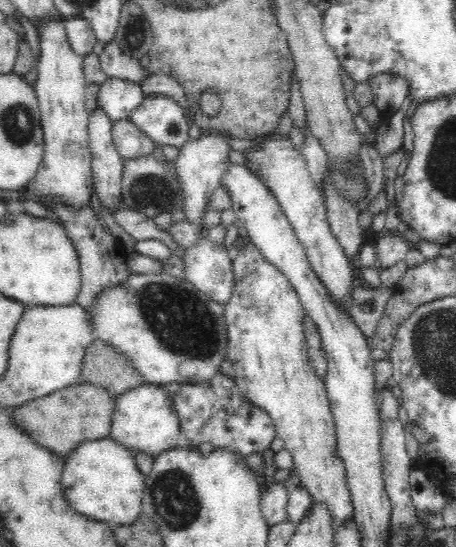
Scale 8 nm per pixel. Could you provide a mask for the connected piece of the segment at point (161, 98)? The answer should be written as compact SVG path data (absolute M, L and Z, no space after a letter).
M164 95L146 96L129 120L157 146L169 144L181 149L189 139L188 114L177 101Z

